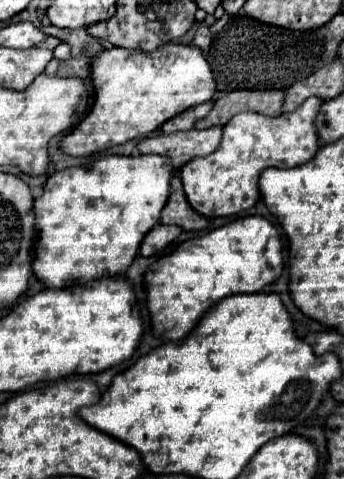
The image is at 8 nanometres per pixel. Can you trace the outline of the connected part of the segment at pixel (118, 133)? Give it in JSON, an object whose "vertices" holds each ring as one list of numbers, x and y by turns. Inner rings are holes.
{"vertices":[[165,43,155,53,133,53,131,49,111,47,91,57,89,67,95,103,81,125,59,141,61,151,71,157,87,157,131,139,143,139,173,115,211,101,217,91,211,67,195,45]]}

